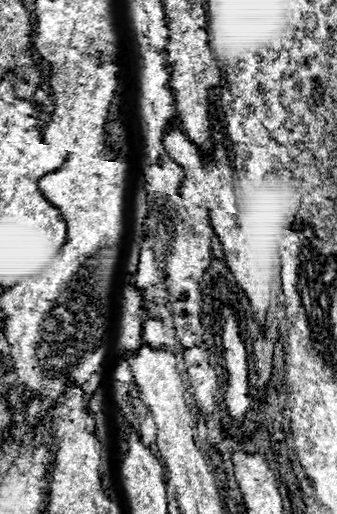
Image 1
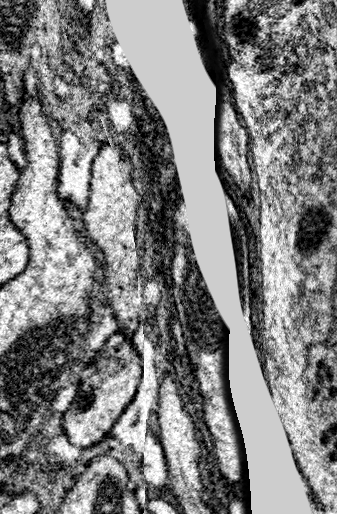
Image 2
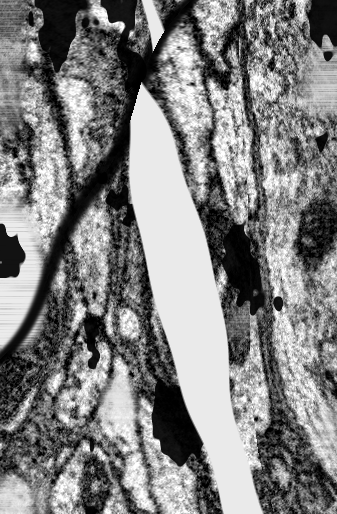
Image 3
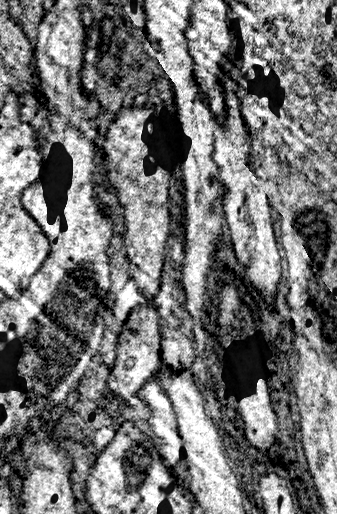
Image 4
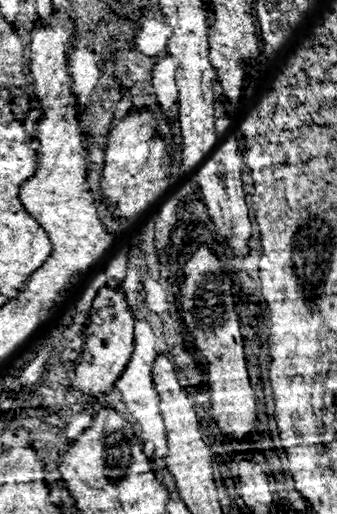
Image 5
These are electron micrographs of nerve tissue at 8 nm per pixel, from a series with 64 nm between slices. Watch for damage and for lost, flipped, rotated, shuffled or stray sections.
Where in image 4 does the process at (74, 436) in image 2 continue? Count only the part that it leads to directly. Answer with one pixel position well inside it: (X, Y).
(139, 354)

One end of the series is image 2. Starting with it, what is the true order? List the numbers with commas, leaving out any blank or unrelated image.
2, 3, 5, 4, 1

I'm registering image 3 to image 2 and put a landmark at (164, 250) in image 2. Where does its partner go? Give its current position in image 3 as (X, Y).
(136, 278)

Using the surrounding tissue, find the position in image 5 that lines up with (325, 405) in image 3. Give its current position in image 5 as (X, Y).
(311, 426)

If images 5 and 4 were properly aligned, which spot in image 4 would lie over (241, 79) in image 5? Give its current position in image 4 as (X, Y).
(210, 48)

